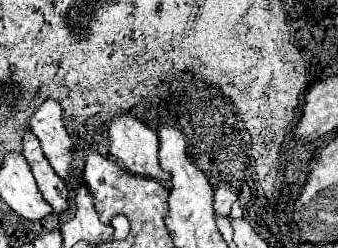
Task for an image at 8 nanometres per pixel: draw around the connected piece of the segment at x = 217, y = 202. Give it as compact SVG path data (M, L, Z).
M220 183L216 193L214 193L214 211L216 215L228 215L230 213L230 205L234 203L234 191L230 187L230 183Z

